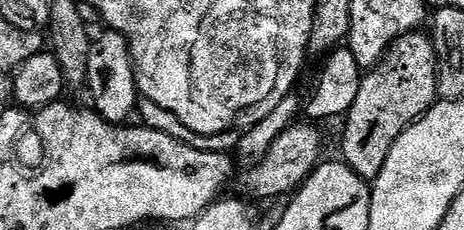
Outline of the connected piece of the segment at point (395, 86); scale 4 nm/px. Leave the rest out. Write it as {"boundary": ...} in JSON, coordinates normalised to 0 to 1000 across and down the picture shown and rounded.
{"boundary":[[[892,135],[871,143],[821,248],[821,270],[806,283],[780,330],[774,361],[774,413],[765,413],[765,448],[756,448],[756,483],[744,496],[744,583],[735,596],[735,665],[739,700],[787,791],[810,787],[817,743],[825,743],[825,709],[834,709],[834,674],[843,674],[843,639],[869,587],[869,570],[942,452],[942,243],[933,200],[933,165],[922,139]]]}

